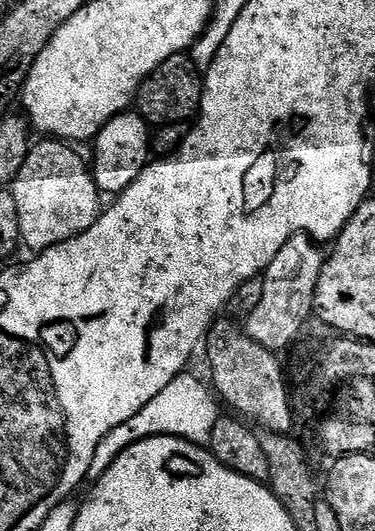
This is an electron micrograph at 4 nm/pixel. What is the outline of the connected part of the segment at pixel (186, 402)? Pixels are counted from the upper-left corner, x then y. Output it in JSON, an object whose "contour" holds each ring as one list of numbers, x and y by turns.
{"contour":[[190,374,173,378,173,382,169,382,169,386,165,386,165,390,161,390,161,394,157,394,157,398,153,398,153,402,149,402,141,410,137,410,137,414,133,414,133,418,129,418,129,422,121,422,121,426,117,426,117,430,110,432,101,442,101,446,97,446,91,463,90,479,92,481,100,480,105,474,105,470,109,470,111,463,126,448,133,446,139,440,148,440,150,436,176,436,194,444,210,445,213,426,219,421,221,408,212,389,206,383,204,384]]}

